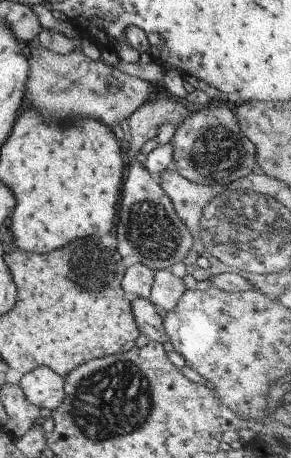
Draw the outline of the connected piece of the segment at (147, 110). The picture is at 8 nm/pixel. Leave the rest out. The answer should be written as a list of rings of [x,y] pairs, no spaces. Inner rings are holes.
[[[165,95],[157,98],[156,96],[146,100],[132,115],[127,119],[129,126],[129,143],[126,144],[128,154],[136,154],[141,145],[148,140],[157,137],[157,128],[163,123],[169,123],[175,128],[179,127],[190,111],[185,109],[181,103],[166,99]]]

